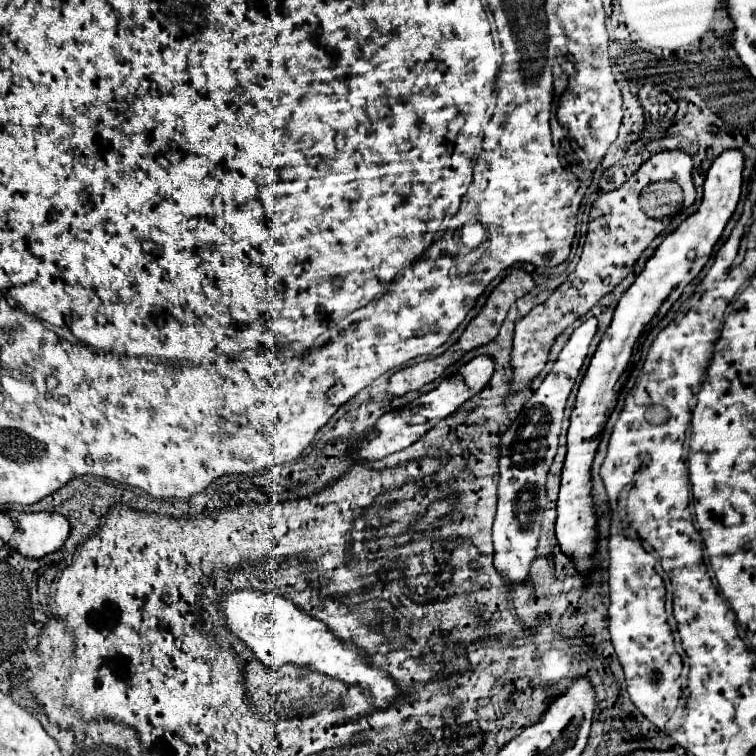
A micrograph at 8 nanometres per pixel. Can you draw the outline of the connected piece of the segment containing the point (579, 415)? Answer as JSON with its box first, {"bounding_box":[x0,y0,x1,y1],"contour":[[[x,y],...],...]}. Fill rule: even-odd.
{"bounding_box":[556,150,744,580],"contour":[[[726,150],[714,160],[704,182],[704,198],[698,212],[688,216],[672,234],[668,234],[662,240],[662,244],[656,248],[654,256],[646,262],[636,282],[622,294],[618,308],[614,312],[614,320],[604,332],[590,360],[586,376],[580,384],[576,406],[570,416],[568,454],[566,454],[566,462],[562,470],[562,486],[558,494],[556,538],[562,552],[574,560],[576,570],[584,580],[590,580],[590,572],[594,570],[592,556],[596,554],[596,544],[598,544],[598,532],[596,532],[598,516],[590,494],[592,490],[590,468],[596,450],[600,446],[598,436],[602,434],[604,424],[618,402],[618,392],[624,384],[626,374],[640,360],[640,348],[642,342],[646,340],[644,336],[666,316],[672,304],[682,296],[682,290],[700,274],[724,226],[734,214],[742,188],[742,168],[744,168],[744,156],[740,150]]]}

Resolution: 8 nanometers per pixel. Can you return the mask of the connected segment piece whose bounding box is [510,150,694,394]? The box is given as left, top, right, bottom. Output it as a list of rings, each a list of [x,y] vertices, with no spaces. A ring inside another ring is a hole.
[[[664,150],[654,154],[648,162],[640,166],[640,170],[624,182],[620,188],[600,194],[598,200],[592,204],[590,210],[590,224],[588,234],[584,242],[584,250],[580,256],[580,262],[566,278],[566,282],[540,306],[532,308],[528,316],[516,322],[516,334],[514,334],[514,348],[510,366],[514,370],[510,394],[516,394],[532,384],[532,380],[544,370],[548,362],[548,354],[556,338],[580,316],[584,316],[592,306],[600,302],[602,296],[610,294],[632,270],[640,254],[650,246],[650,242],[656,238],[656,226],[642,226],[642,214],[638,206],[638,196],[644,186],[660,180],[674,180],[682,190],[694,190],[692,174],[690,174],[692,162],[690,156],[682,150]],[[606,230],[606,232],[596,232]],[[612,278],[612,284],[610,284]]]

